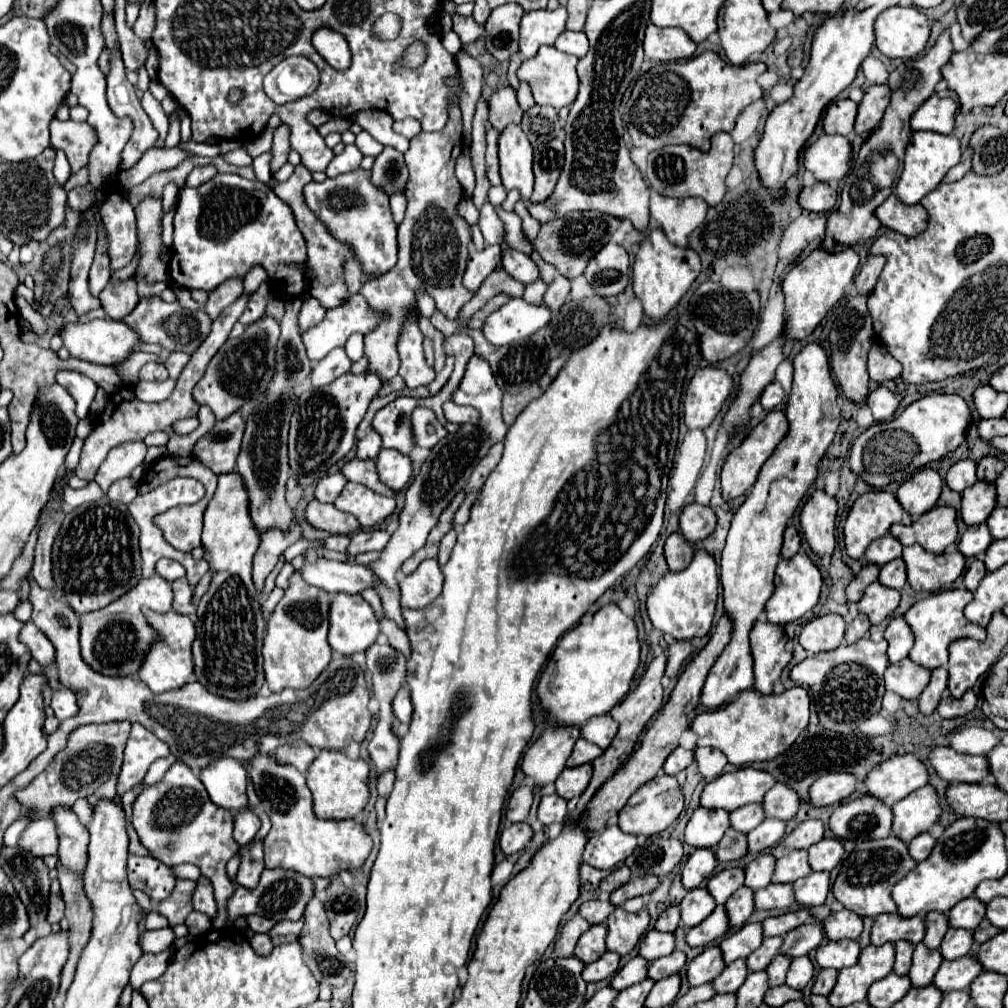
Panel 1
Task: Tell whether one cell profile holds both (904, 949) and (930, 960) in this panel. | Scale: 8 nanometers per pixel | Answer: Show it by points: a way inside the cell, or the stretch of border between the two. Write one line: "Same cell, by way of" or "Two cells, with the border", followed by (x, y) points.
Two cells, with the border (908, 976), (909, 970), (912, 966), (915, 946)

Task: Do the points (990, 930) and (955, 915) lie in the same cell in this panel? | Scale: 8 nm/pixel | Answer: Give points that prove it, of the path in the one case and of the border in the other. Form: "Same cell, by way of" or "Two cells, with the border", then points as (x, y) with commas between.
Two cells, with the border (973, 932), (977, 929), (977, 926), (980, 925), (980, 923), (985, 918)

